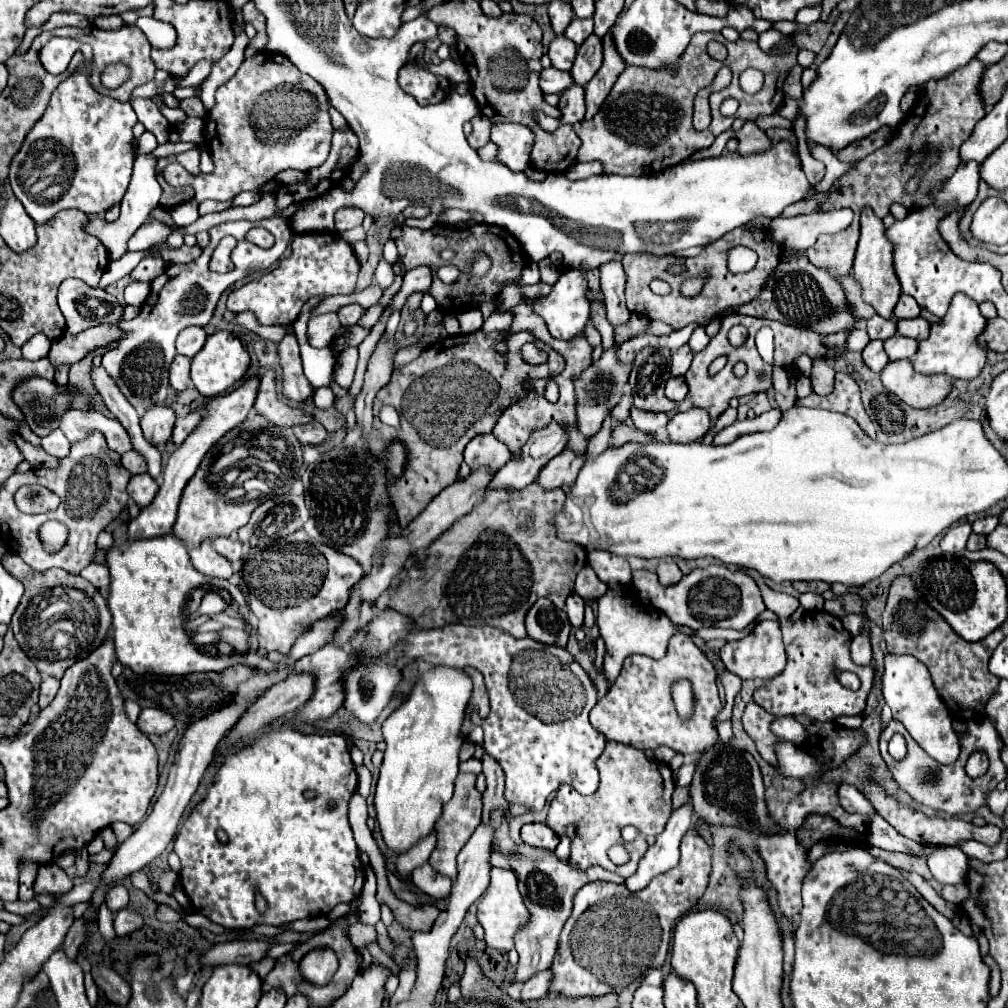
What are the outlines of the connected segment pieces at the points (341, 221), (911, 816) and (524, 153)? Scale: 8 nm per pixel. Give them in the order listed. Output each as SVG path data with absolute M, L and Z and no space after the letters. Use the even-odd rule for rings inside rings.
M340 209L340 213L336 213L338 231L354 229L354 227L362 225L362 221L364 221L364 213L360 213L360 209Z
M866 785L866 789L862 789L864 795L872 801L872 805L876 807L876 811L904 837L908 839L914 839L918 843L936 843L936 845L954 845L958 843L960 839L976 839L984 845L996 845L1002 837L1002 829L996 827L996 825L984 825L984 827L976 827L972 823L966 823L962 819L932 819L932 817L926 817L924 813L912 809L912 807L906 807L906 805L898 805L896 799L888 797L884 793L884 789L880 787L874 787L874 785Z
M494 123L492 141L498 145L498 161L512 171L524 171L530 165L534 131L520 123Z

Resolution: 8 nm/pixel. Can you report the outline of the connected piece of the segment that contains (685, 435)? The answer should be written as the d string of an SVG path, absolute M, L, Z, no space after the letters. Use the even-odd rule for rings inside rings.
M688 409L684 413L676 413L668 423L668 437L674 443L692 443L706 435L710 429L710 417L704 409Z

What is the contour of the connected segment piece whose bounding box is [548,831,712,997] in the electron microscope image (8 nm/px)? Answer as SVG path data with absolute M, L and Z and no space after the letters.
M688 831L682 839L682 855L680 863L654 877L642 891L630 893L624 885L608 883L608 881L592 881L584 887L574 897L574 909L570 919L566 921L560 941L558 941L558 951L554 957L554 963L550 967L552 971L552 981L550 981L550 991L548 995L560 995L560 997L586 997L586 995L608 995L608 993L622 993L624 989L636 991L640 983L644 981L648 969L660 967L660 961L666 961L668 955L668 941L672 927L676 921L688 913L698 899L702 897L708 877L710 877L710 849L702 837L696 837L692 831Z

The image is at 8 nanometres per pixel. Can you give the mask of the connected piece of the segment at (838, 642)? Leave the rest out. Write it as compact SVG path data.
M808 611L796 623L784 621L782 635L788 665L778 677L756 689L754 701L758 705L768 709L772 715L808 715L814 721L834 721L840 715L858 715L864 709L866 697L872 689L872 679L860 679L860 689L850 691L844 689L832 673L838 669L836 663L848 663L848 667L838 671L850 671L850 665L854 665L850 659L850 633L838 617L826 611Z

